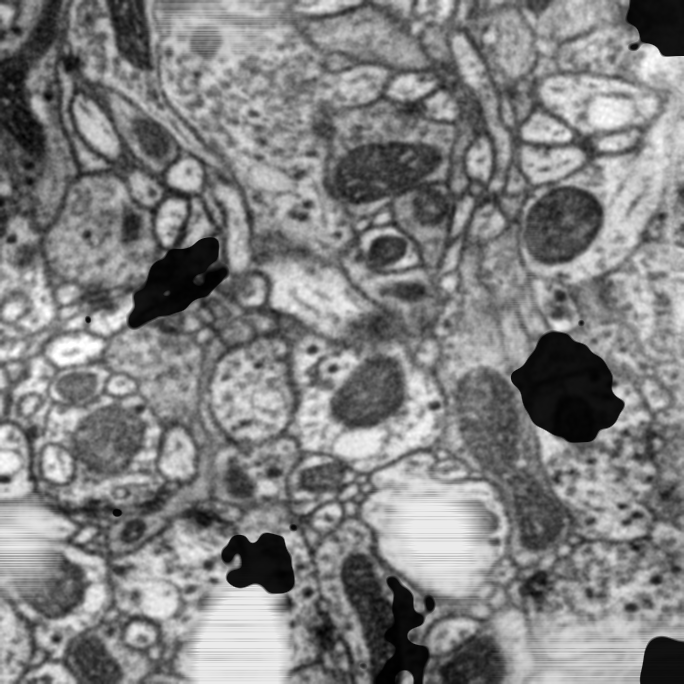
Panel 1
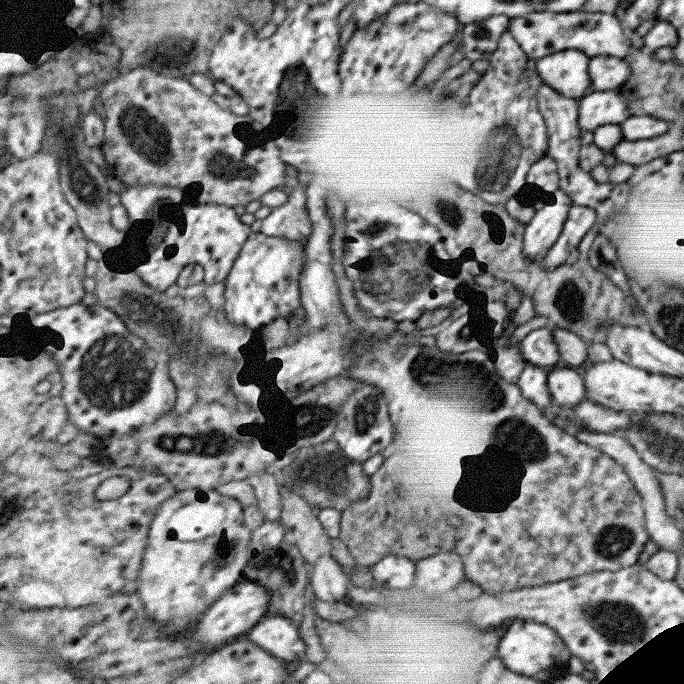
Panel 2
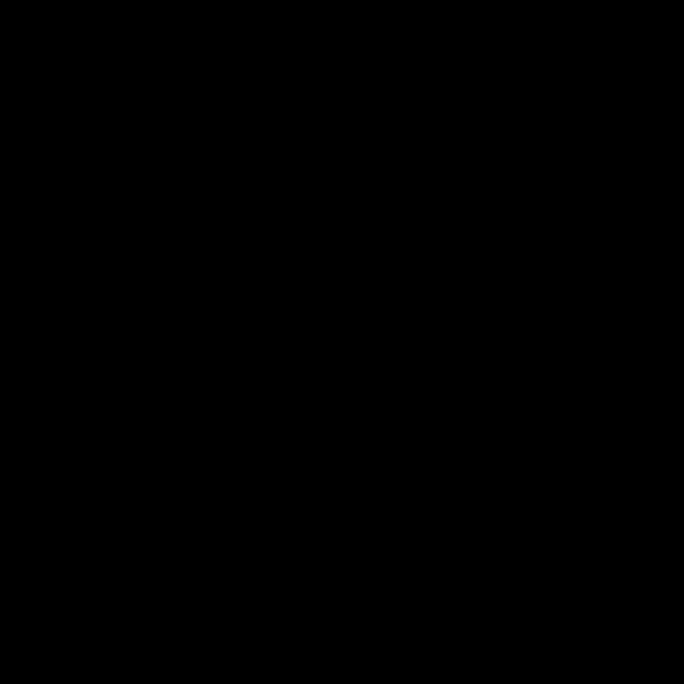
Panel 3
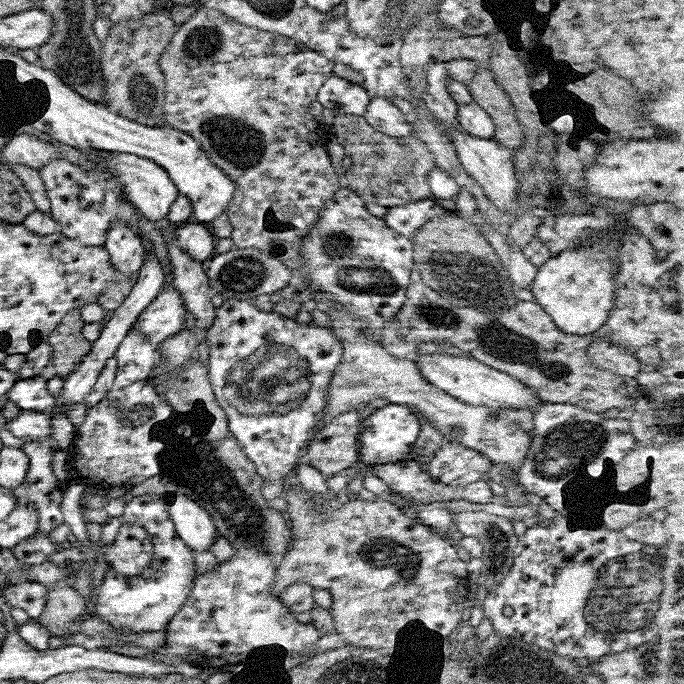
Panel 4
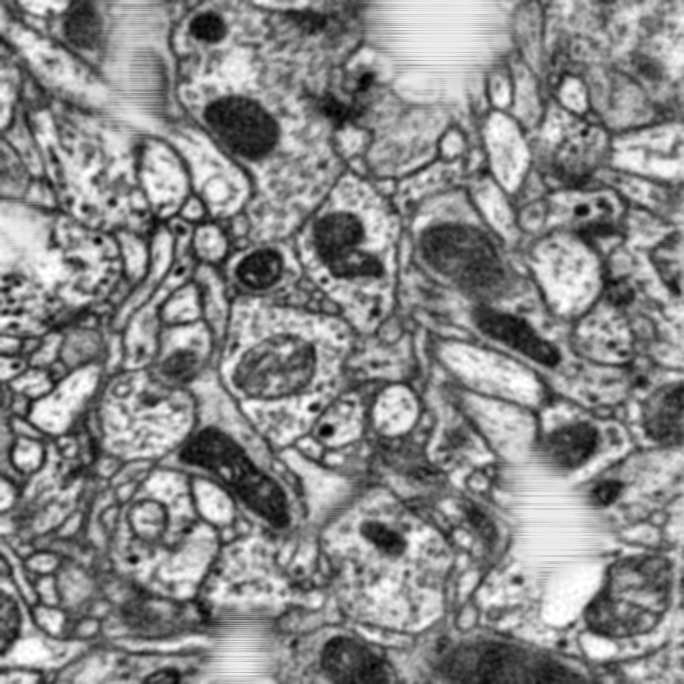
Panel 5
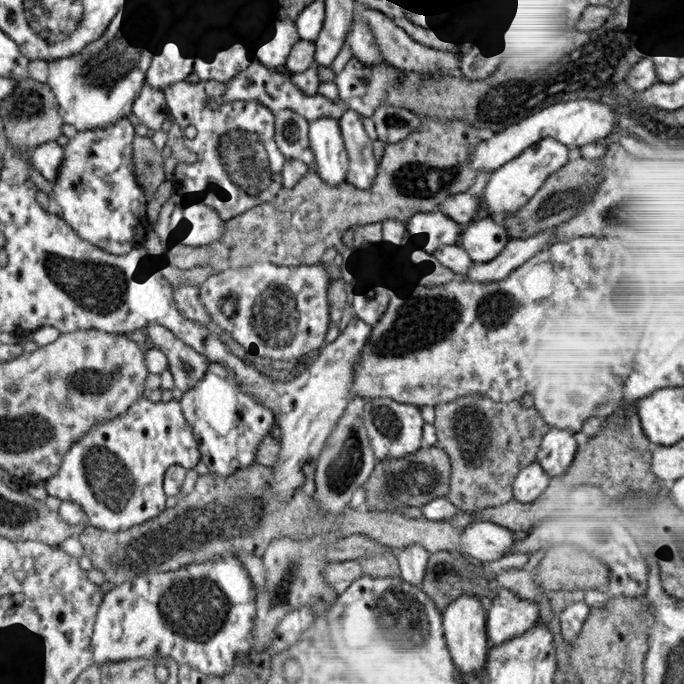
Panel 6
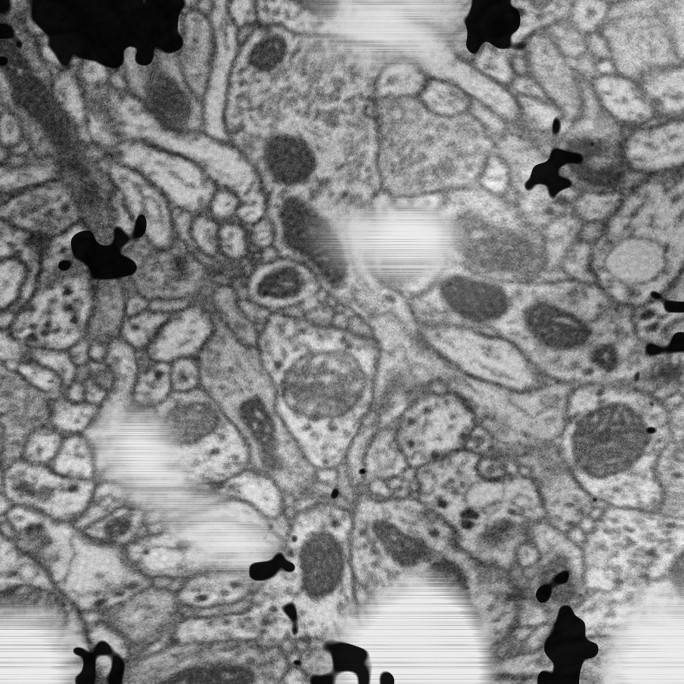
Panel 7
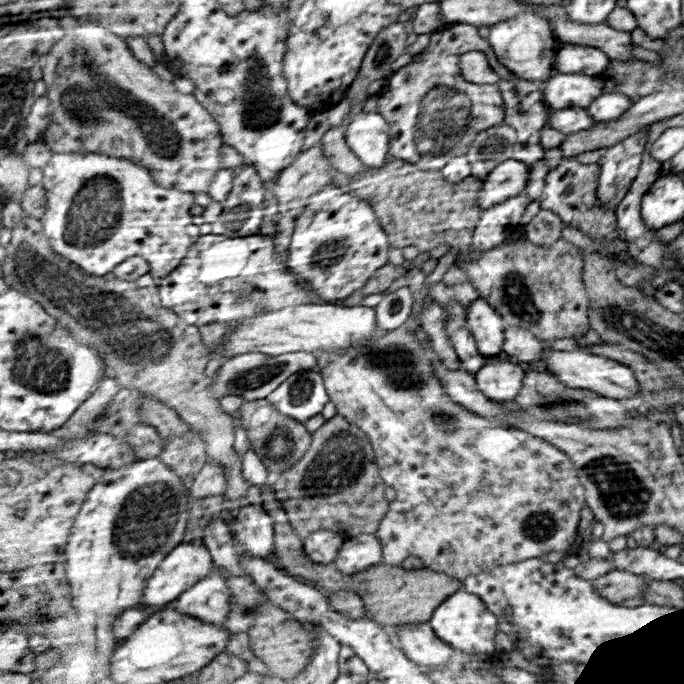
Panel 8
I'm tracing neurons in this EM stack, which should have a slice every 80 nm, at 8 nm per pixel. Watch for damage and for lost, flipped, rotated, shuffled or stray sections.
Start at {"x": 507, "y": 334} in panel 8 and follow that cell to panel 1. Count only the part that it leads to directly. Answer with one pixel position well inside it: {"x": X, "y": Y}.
{"x": 147, "y": 191}

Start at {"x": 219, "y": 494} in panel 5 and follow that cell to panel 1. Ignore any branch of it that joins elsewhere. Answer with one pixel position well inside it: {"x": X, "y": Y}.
{"x": 178, "y": 463}

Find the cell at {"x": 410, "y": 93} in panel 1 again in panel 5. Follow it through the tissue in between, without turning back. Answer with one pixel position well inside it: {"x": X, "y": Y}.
{"x": 371, "y": 66}

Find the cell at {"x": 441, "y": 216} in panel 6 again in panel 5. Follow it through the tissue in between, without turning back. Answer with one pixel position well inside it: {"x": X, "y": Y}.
{"x": 211, "y": 244}

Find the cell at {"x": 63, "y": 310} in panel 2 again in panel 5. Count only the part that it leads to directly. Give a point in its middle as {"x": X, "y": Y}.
{"x": 576, "y": 448}

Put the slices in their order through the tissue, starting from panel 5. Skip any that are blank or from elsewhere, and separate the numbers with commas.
5, 4, 7, 2, 6, 8, 1

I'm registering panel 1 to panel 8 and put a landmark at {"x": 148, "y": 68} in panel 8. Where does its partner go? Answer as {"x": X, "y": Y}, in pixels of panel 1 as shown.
{"x": 340, "y": 631}

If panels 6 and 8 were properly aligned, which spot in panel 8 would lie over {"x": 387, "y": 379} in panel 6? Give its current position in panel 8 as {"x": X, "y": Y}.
{"x": 336, "y": 366}

